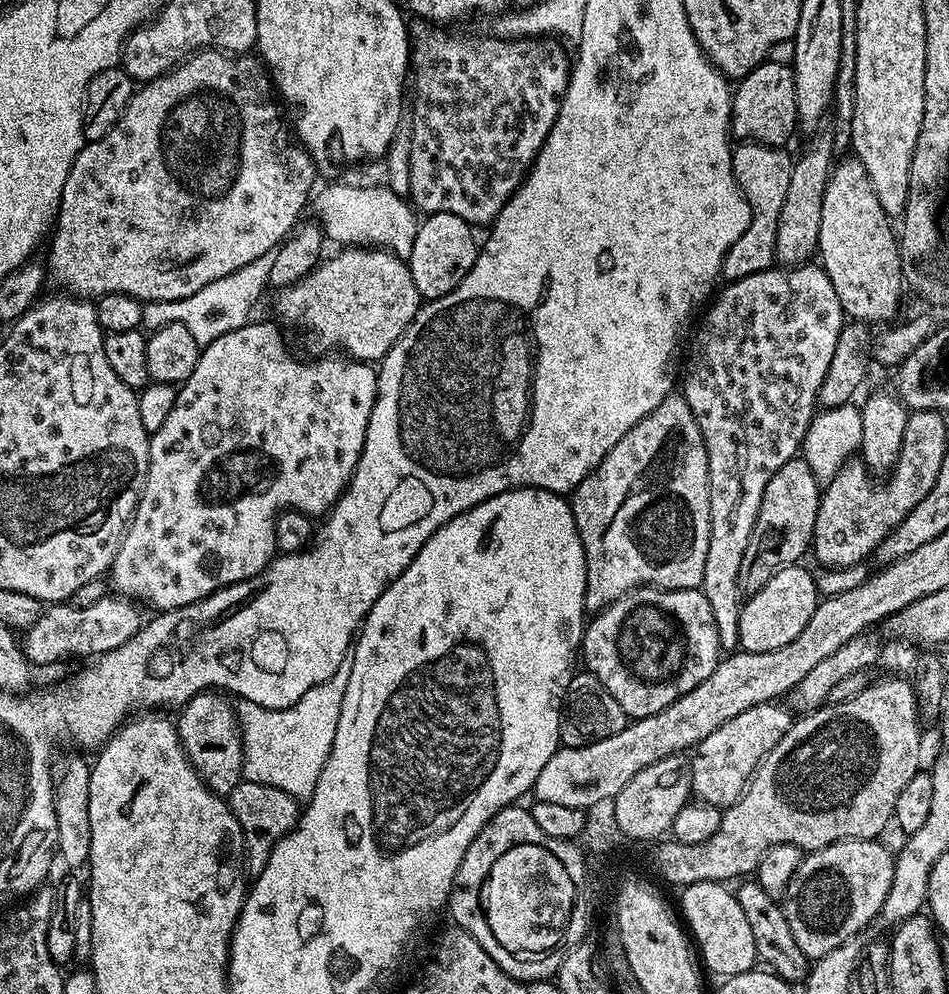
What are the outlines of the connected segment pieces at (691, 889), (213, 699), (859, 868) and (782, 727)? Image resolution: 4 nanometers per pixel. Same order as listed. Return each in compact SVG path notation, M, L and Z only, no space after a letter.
M707 880L689 884L681 892L684 892L680 896L680 908L684 911L682 920L698 949L702 964L704 959L703 967L717 972L720 978L753 971L758 964L754 934L750 930L750 922L746 922L746 914L742 914L742 906L738 906L735 891L723 883Z
M219 691L199 692L190 702L179 709L174 723L180 735L180 745L184 747L192 769L202 778L202 782L215 796L227 797L244 779L244 752L240 722L235 707L223 700Z
M839 840L825 848L807 853L804 861L794 870L794 878L786 886L782 897L782 907L786 922L790 924L790 934L798 944L798 950L806 954L809 961L817 960L822 954L834 950L846 942L846 938L861 935L868 923L875 921L880 915L887 892L894 878L895 859L893 849L875 840Z
M773 702L750 706L750 710L738 714L738 718L730 718L730 722L718 726L718 730L714 730L714 734L710 734L701 744L696 745L694 749L696 757L691 757L690 765L691 791L697 801L712 804L723 810L744 793L744 788L756 773L756 767L764 761L766 754L770 754L770 750L774 750L774 746L782 738L782 734L786 734L786 730L790 730L794 716L787 707L784 709L782 705L783 703Z

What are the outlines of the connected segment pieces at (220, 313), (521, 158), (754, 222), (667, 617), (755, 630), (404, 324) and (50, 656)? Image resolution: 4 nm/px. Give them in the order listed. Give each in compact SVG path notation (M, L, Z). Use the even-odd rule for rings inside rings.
M272 252L262 254L262 258L254 258L254 262L246 262L234 274L226 274L226 278L218 278L202 290L190 294L181 300L150 300L144 304L143 327L155 330L170 322L182 322L190 334L194 334L194 342L201 346L214 342L214 338L222 338L222 334L230 334L230 330L238 330L249 323L252 307L256 299L269 287L268 275L272 265Z
M428 22L413 23L410 28L410 68L416 72L416 101L412 104L412 133L406 139L408 149L408 161L410 162L410 186L408 196L411 203L421 213L445 212L446 214L458 214L467 224L473 226L491 225L497 214L506 206L506 202L520 188L528 171L532 169L532 161L535 160L538 150L546 142L554 122L558 118L558 110L562 106L562 98L568 89L570 75L570 56L563 52L556 42L525 42L520 38L501 38L495 34L484 36L481 40L475 40L468 36L465 40L455 40L444 32L439 32L439 27Z
M740 142L733 147L732 169L734 170L734 178L744 190L744 197L750 206L752 217L750 218L750 226L746 226L742 238L738 238L738 242L734 242L734 246L728 248L726 258L722 262L720 270L725 281L741 280L750 274L758 274L762 270L773 267L776 258L778 214L782 214L782 202L786 198L786 189L790 187L790 174L792 173L793 157L787 156L784 151L785 149L780 146L755 142Z
M653 588L627 592L587 621L582 660L587 671L610 690L630 718L658 714L716 669L722 649L710 602L700 588Z
M793 566L778 570L753 596L743 601L738 622L739 647L745 652L778 650L802 634L810 614L814 614L818 603L816 576L808 573L804 566Z
M348 246L337 256L317 264L312 273L289 288L279 289L276 300L276 316L285 329L296 328L309 357L320 358L333 350L347 354L351 359L365 362L379 362L392 349L394 342L412 324L420 309L422 298L414 286L407 263L401 257L375 246Z
M119 594L111 595L104 596L101 600L86 605L85 608L75 608L75 603L72 602L56 602L49 607L52 608L49 612L48 609L41 611L38 622L34 622L34 626L30 626L22 636L24 655L28 657L29 664L33 666L56 664L59 660L66 659L67 656L95 658L104 652L118 650L118 646L130 642L130 638L134 638L134 634L138 634L140 627L146 623L146 616L140 613L142 608L137 601Z

